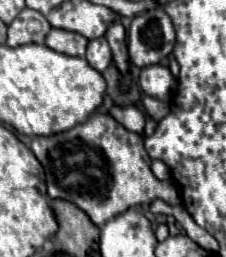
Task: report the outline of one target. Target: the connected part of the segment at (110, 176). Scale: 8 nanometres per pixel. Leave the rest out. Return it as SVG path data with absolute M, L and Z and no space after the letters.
M94 113L86 123L78 123L64 133L34 137L32 151L46 173L48 195L66 199L80 207L96 227L134 205L162 199L168 205L180 203L180 189L172 181L160 181L150 169L144 137L124 129L114 117Z

